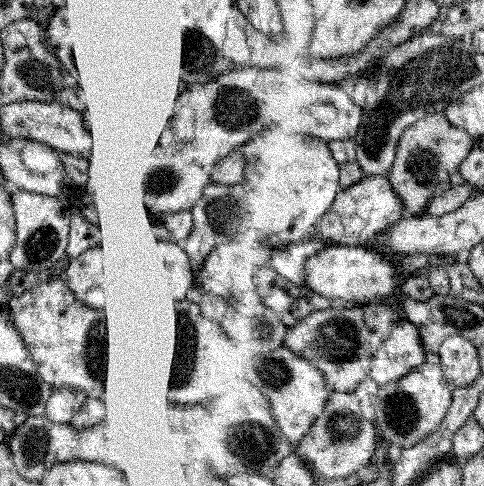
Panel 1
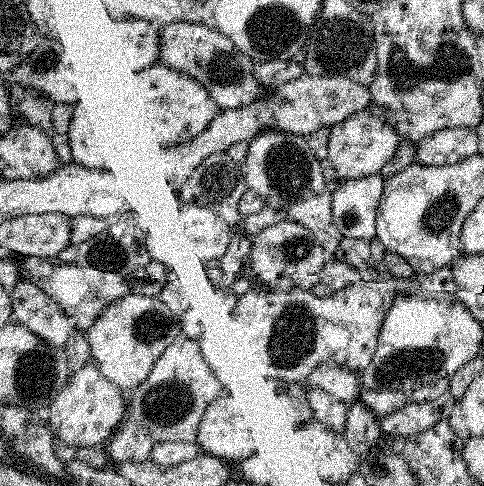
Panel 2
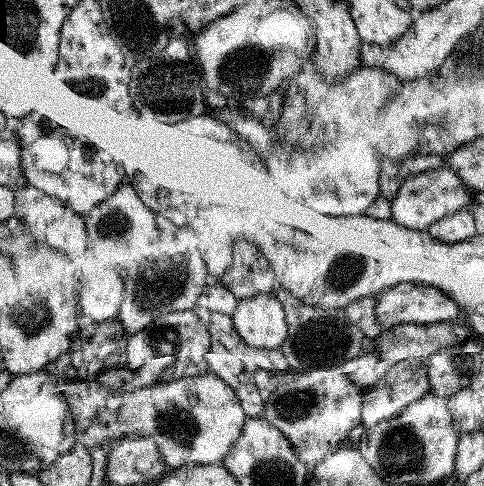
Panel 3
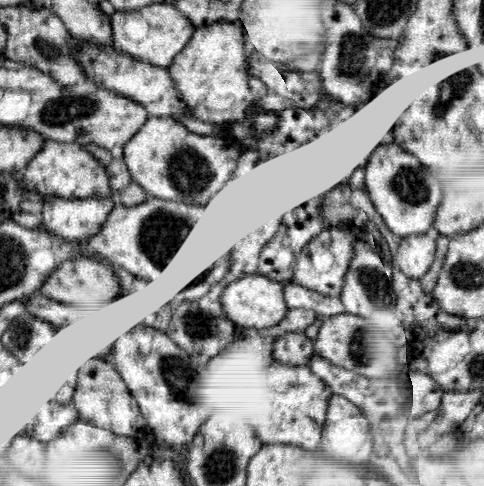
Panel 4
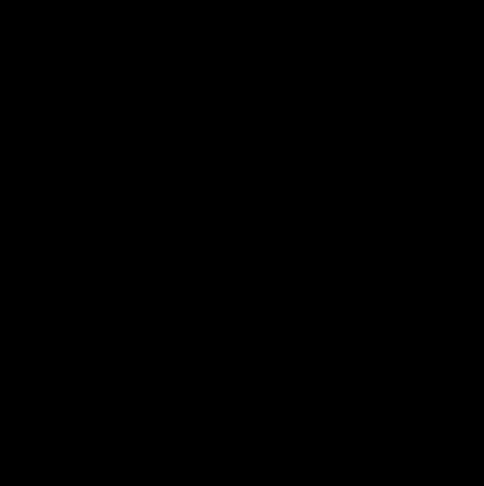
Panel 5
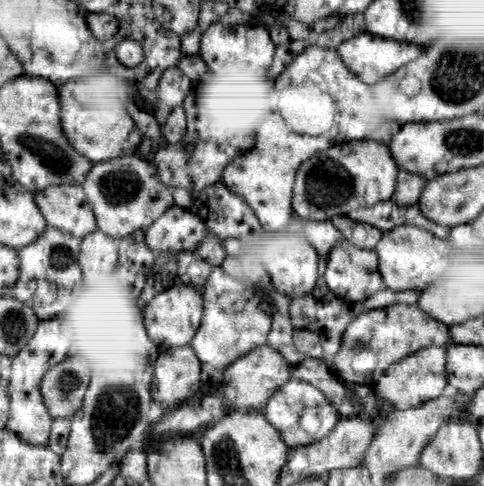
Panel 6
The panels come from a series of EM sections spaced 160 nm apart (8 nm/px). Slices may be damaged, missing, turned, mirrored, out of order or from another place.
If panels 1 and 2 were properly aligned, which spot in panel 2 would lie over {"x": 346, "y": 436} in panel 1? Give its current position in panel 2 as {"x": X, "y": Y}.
{"x": 89, "y": 397}

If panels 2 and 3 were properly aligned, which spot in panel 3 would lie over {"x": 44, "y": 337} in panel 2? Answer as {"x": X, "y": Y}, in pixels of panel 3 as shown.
{"x": 392, "y": 407}

